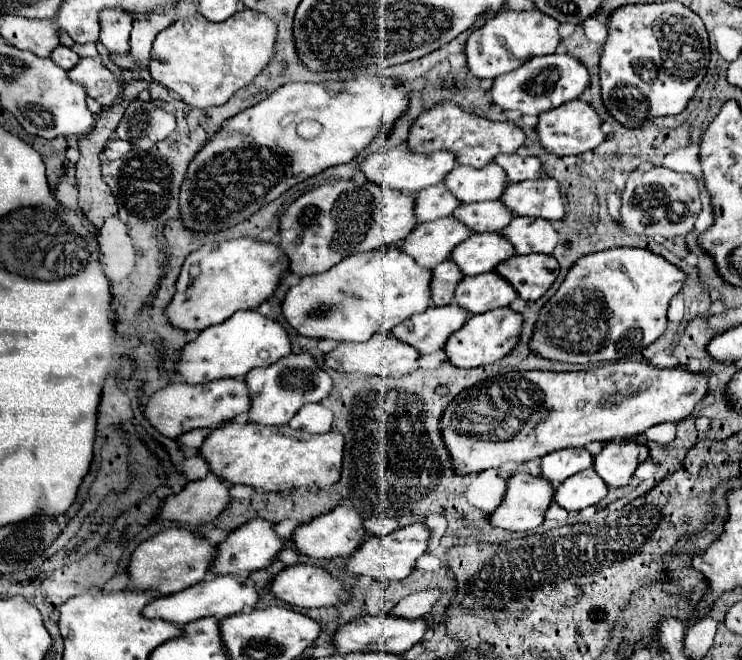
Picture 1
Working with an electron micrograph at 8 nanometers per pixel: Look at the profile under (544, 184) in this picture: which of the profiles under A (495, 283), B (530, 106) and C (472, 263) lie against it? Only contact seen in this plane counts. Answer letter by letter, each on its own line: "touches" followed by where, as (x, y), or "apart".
A: apart
B: apart
C: apart

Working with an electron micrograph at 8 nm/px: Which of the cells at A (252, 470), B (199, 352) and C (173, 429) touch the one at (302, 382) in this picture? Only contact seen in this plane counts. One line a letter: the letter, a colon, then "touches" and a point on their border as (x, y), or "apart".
A: touches (267, 425)
B: touches (266, 366)
C: touches (248, 394)

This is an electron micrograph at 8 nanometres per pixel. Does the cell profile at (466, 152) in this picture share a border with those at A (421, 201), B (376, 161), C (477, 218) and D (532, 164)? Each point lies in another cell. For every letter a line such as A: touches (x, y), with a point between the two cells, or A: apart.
A: apart
B: touches (431, 152)
C: apart
D: touches (502, 153)

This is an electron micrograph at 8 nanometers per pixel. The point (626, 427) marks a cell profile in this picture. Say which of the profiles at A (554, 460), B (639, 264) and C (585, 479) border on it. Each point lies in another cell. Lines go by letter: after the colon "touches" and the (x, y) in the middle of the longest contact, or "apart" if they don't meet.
A: touches (562, 448)
B: touches (613, 361)
C: apart

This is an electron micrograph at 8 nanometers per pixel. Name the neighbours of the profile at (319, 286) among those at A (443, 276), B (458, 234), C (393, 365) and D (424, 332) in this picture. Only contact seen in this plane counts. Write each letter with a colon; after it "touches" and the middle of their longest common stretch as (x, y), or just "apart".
A: touches (428, 288)
B: touches (412, 258)
C: touches (369, 338)
D: touches (407, 317)

